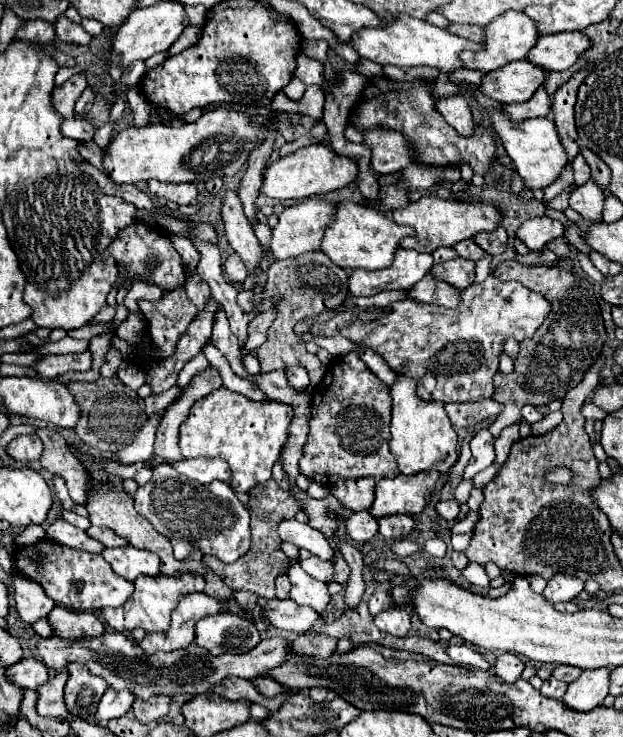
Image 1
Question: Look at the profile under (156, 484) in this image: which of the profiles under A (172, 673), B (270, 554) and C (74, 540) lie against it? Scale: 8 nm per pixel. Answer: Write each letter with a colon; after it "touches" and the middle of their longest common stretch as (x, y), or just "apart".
A: apart
B: touches (246, 552)
C: apart

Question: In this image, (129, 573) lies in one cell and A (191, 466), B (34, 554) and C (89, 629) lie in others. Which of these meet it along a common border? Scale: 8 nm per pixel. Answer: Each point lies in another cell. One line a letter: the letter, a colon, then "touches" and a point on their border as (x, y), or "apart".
A: apart
B: touches (114, 570)
C: apart

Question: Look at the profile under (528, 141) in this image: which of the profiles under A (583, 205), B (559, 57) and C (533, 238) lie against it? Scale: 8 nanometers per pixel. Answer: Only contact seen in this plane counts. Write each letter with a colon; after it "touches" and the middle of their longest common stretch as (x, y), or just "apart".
A: apart
B: apart
C: apart

